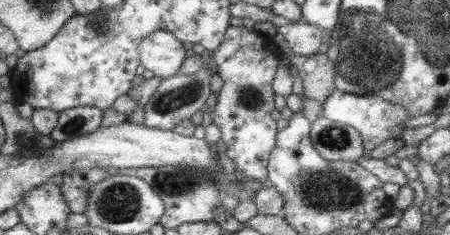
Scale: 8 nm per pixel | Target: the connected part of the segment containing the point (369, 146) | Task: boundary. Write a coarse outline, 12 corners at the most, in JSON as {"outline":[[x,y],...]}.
{"outline":[[336,89],[322,115],[369,152],[411,117],[400,104]]}

